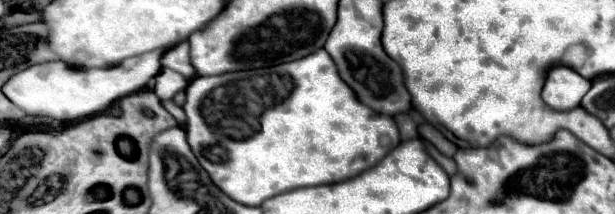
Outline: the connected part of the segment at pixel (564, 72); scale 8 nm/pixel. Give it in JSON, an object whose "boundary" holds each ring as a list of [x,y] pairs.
{"boundary":[[[554,67],[550,69],[544,89],[542,89],[542,99],[546,105],[558,111],[574,109],[580,105],[580,97],[584,97],[590,89],[590,81],[580,77],[574,69],[570,67]]]}

